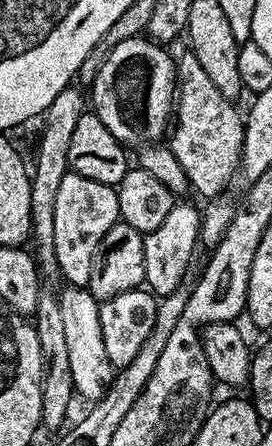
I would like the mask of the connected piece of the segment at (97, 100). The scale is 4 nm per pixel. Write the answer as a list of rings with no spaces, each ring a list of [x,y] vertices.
[[[144,35],[126,38],[118,43],[118,47],[108,52],[98,75],[90,83],[91,108],[98,115],[98,119],[102,119],[106,127],[110,127],[110,135],[114,135],[114,139],[118,139],[125,147],[143,147],[159,142],[169,128],[176,104],[176,61],[164,49],[167,48],[163,44]]]

